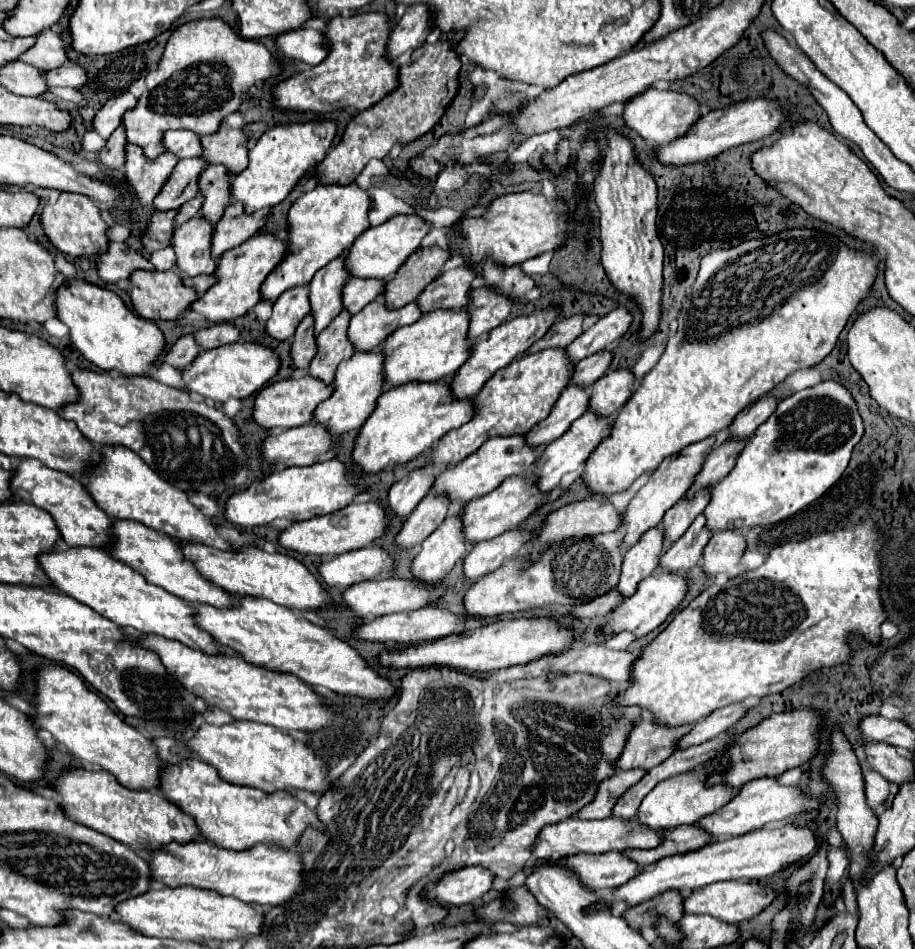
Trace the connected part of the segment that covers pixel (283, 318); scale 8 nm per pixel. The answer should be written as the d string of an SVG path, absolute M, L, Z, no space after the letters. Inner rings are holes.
M308 286L286 290L272 308L272 316L266 322L266 334L274 340L288 340L294 336L300 320L310 312Z

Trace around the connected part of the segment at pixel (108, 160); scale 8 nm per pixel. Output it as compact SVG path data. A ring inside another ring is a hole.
M120 128L106 140L106 146L98 154L98 162L104 164L108 170L118 170L124 164L124 146L126 138Z

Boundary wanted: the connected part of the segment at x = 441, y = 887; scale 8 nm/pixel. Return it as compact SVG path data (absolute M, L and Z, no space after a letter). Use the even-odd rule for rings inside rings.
M468 866L468 868L456 870L456 872L448 872L438 880L438 884L432 884L432 900L442 906L470 904L470 902L482 898L490 888L492 888L492 874L482 866Z

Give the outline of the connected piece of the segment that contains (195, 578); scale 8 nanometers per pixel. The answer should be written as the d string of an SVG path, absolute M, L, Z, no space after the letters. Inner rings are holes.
M112 520L112 526L108 528L110 534L110 542L104 546L104 550L108 550L108 554L112 554L116 560L128 564L132 570L140 572L148 584L166 588L168 592L172 592L174 596L186 600L186 602L204 602L204 604L212 604L218 608L226 608L232 606L232 598L224 588L214 586L212 582L204 580L198 570L192 566L192 562L188 562L178 544L168 536L168 534L160 534L144 524L136 524L132 520Z

